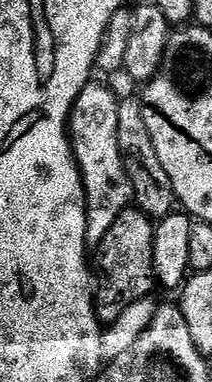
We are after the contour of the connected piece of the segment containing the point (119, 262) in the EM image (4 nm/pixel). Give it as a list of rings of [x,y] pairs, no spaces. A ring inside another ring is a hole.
[[[127,207],[96,246],[99,273],[97,269],[94,313],[101,324],[114,322],[126,306],[147,298],[151,294],[150,288],[155,287],[152,257],[154,228],[155,222],[141,209]]]

